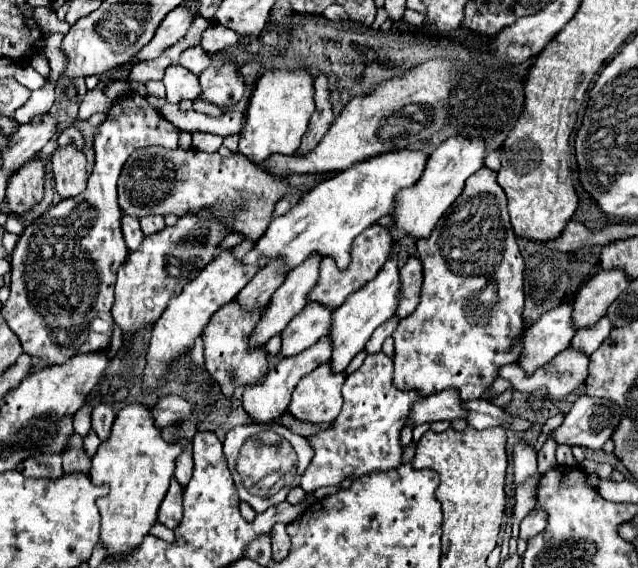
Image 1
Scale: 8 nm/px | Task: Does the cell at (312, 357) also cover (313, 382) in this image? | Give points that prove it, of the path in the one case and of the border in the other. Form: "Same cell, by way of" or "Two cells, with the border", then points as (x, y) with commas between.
Two cells, with the border (287, 411), (299, 380), (321, 364), (328, 362)

